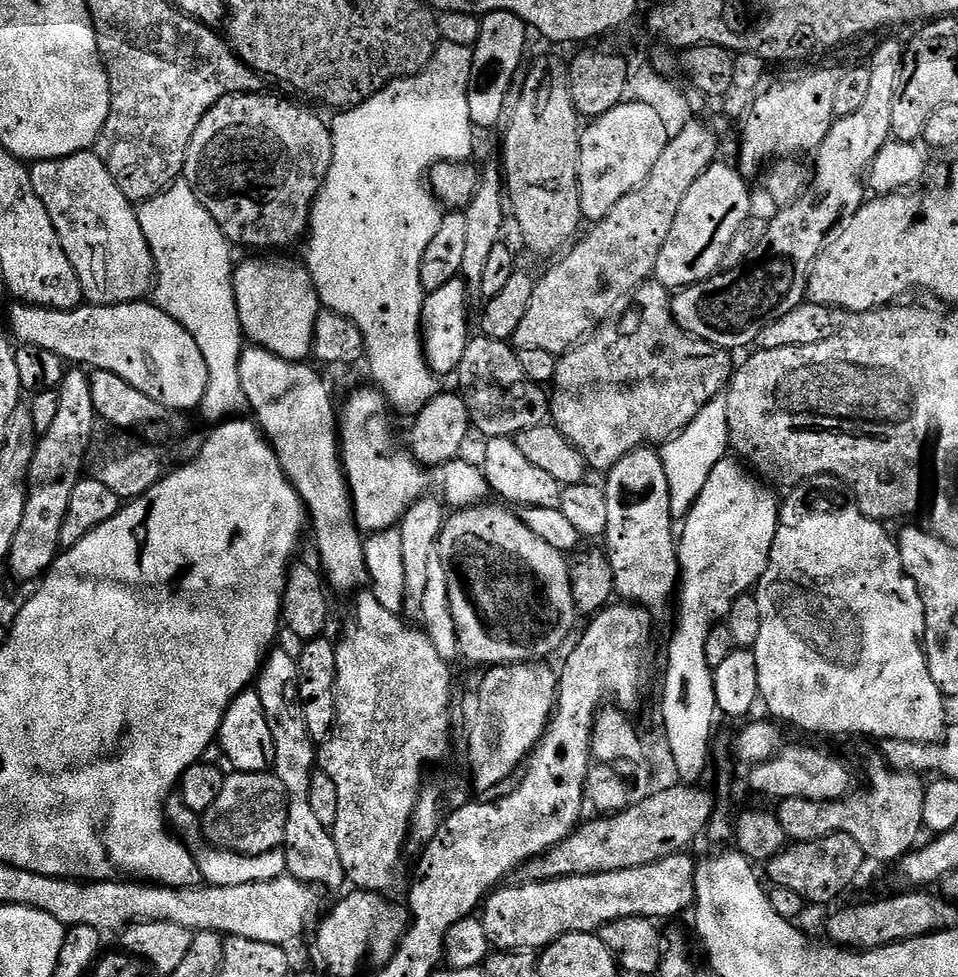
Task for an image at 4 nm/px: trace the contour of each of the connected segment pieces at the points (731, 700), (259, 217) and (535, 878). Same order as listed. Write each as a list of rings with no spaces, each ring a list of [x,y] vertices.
[[[725,458],[718,462],[718,466],[714,466],[710,479],[707,480],[706,486],[702,486],[702,494],[698,494],[698,498],[694,502],[694,506],[688,511],[688,515],[682,521],[682,527],[678,532],[678,555],[680,557],[680,583],[678,585],[678,600],[680,596],[680,609],[676,612],[676,629],[672,632],[672,641],[668,644],[668,669],[664,672],[664,697],[660,700],[660,712],[664,715],[664,736],[668,739],[668,752],[672,755],[672,764],[676,767],[676,772],[681,776],[681,781],[696,782],[704,771],[710,768],[710,749],[712,744],[712,723],[716,720],[716,704],[721,710],[730,716],[744,716],[755,704],[760,700],[760,687],[758,686],[758,666],[756,665],[755,651],[747,648],[737,648],[730,654],[730,658],[726,658],[722,662],[722,666],[712,669],[706,662],[706,637],[710,635],[710,630],[714,625],[721,623],[727,617],[730,606],[734,606],[734,602],[738,597],[751,593],[756,585],[760,583],[762,574],[768,565],[770,558],[770,550],[774,546],[774,534],[776,528],[780,524],[780,510],[778,507],[778,496],[772,492],[773,489],[767,483],[761,482],[739,459]]]
[[[235,92],[233,96],[227,96],[219,100],[211,110],[198,122],[198,130],[194,130],[190,150],[186,154],[184,163],[183,179],[194,190],[198,202],[206,206],[206,210],[214,222],[222,230],[222,234],[233,245],[245,244],[252,250],[288,250],[296,239],[303,237],[308,230],[308,219],[312,217],[312,202],[320,192],[320,186],[323,184],[326,174],[330,170],[330,162],[334,154],[332,145],[332,130],[320,116],[315,116],[308,108],[303,108],[300,104],[295,104],[292,100],[283,100],[280,96],[264,96],[260,92]]]
[[[700,786],[680,787],[684,788],[653,791],[642,802],[621,812],[600,814],[595,817],[597,820],[585,819],[549,852],[526,861],[519,869],[519,879],[533,884],[571,876],[606,874],[646,866],[667,856],[683,853],[695,842],[696,835],[707,829],[714,796],[711,791],[703,792],[696,788]]]

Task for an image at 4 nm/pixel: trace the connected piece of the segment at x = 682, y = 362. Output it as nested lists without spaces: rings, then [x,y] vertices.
[[[649,278],[631,297],[633,308],[617,324],[605,322],[586,340],[556,361],[556,376],[550,385],[550,420],[582,454],[589,469],[607,473],[636,448],[660,446],[678,433],[706,406],[725,391],[734,363],[727,351],[699,340],[682,328],[672,313],[672,296],[654,278]]]

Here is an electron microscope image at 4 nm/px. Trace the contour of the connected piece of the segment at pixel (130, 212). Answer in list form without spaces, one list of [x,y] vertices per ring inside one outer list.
[[[89,150],[64,156],[60,160],[37,160],[31,165],[30,171],[34,194],[42,198],[42,206],[46,206],[50,222],[54,222],[58,242],[62,242],[62,250],[66,250],[66,258],[70,258],[70,266],[74,266],[78,274],[84,300],[90,304],[134,304],[143,301],[147,297],[144,295],[153,291],[156,263],[146,242],[146,234],[142,234],[133,201],[118,190],[118,182],[114,182],[99,155]]]

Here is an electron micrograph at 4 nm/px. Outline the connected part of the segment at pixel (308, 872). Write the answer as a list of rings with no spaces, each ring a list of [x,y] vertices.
[[[276,646],[264,657],[260,674],[254,681],[254,690],[262,698],[262,710],[266,710],[266,723],[270,726],[270,738],[274,738],[274,762],[271,771],[286,786],[288,795],[288,821],[282,845],[288,863],[287,875],[313,886],[336,884],[344,880],[342,862],[338,858],[338,846],[334,846],[331,831],[318,822],[314,810],[310,810],[310,778],[318,768],[318,744],[306,730],[306,718],[298,699],[298,662],[293,653]]]

